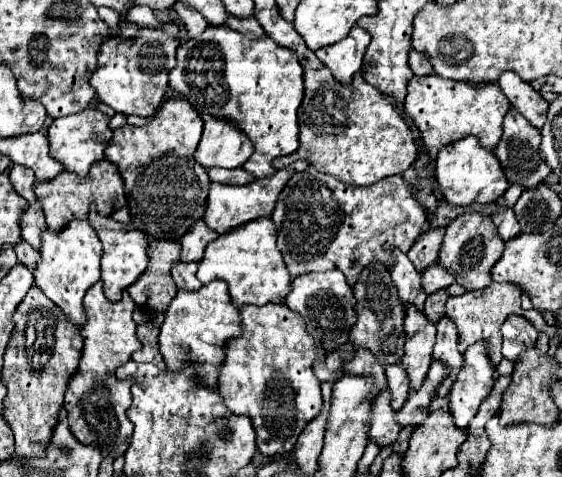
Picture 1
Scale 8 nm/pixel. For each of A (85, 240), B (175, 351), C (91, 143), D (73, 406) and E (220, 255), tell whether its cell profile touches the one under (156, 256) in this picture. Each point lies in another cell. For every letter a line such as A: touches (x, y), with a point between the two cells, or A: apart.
A: apart
B: touches (170, 302)
C: apart
D: touches (131, 298)
E: apart

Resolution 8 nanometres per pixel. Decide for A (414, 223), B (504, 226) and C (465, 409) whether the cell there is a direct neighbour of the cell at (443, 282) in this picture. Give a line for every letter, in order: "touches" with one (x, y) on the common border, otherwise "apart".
A: apart
B: apart
C: apart

